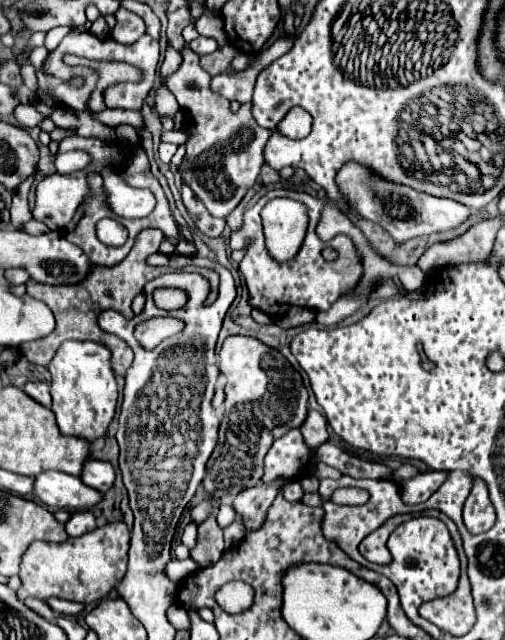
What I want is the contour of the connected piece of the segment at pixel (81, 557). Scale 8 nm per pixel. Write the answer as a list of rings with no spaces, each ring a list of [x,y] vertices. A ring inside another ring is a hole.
[[[114,521],[98,527],[80,537],[70,537],[62,543],[32,541],[20,563],[22,587],[18,589],[20,599],[26,597],[60,597],[68,601],[94,603],[104,599],[124,577],[128,563],[130,531],[124,521]]]

